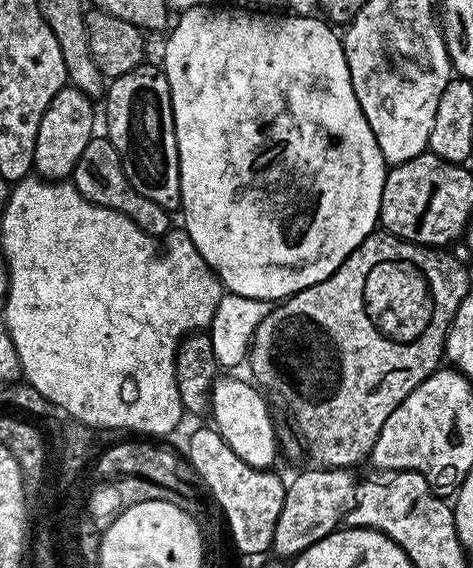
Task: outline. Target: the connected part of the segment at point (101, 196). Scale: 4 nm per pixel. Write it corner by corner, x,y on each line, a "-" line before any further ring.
95,137
88,141
88,145
84,145
84,153
80,153
80,161
76,161
74,166
72,182
85,199
101,207
112,209
116,213
124,213
124,217
131,219
144,233
155,237
170,234
172,230
171,212
156,205
156,201
148,201
144,193
136,193
136,189
130,184
124,173
120,157
109,138

